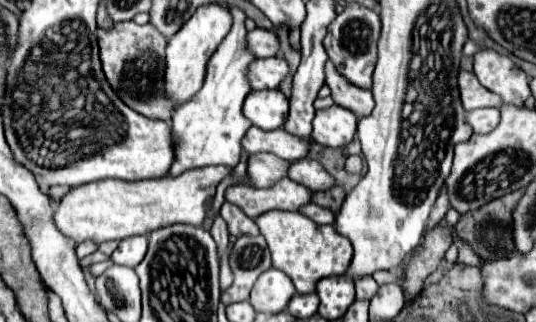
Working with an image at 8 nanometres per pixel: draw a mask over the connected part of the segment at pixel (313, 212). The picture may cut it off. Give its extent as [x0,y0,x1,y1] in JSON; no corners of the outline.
[298,203,334,225]

